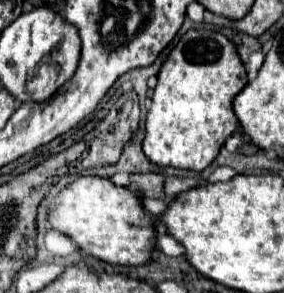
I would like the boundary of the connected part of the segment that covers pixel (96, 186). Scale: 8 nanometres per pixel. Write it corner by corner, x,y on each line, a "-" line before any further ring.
81,176
65,186
49,206
49,224
53,230
71,238
81,252
109,264
147,264
155,248
153,218
145,214
141,200
125,186
113,186
107,178

